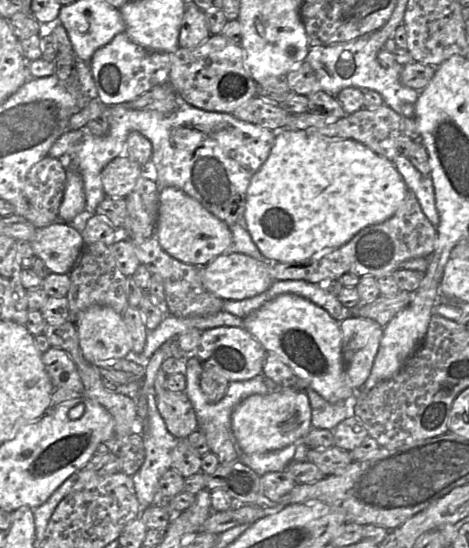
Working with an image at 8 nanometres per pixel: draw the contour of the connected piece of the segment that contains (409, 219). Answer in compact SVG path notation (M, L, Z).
M408 189L395 214L386 221L363 228L347 243L328 252L315 253L303 261L271 264L271 274L274 280L304 280L314 284L324 279L336 280L347 272L378 279L392 275L407 260L431 256L436 239L437 228L422 211L414 192Z

